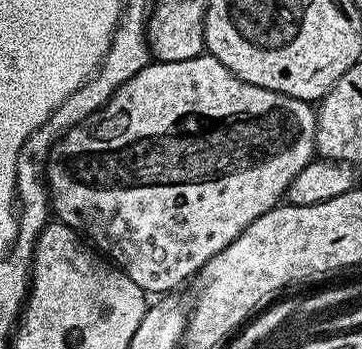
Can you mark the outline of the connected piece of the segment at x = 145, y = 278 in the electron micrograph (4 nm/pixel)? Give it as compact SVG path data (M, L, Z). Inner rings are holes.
M209 55L189 58L185 62L150 62L125 81L97 112L86 122L69 127L69 129L55 140L55 149L51 158L45 164L45 183L50 195L50 211L54 219L61 224L68 224L70 228L82 234L106 259L116 268L121 269L141 290L148 294L171 294L176 291L178 284L192 279L200 268L213 258L229 242L233 242L261 214L276 207L286 197L287 187L305 170L305 166L316 159L315 151L315 117L316 109L306 100L289 98L280 92L265 90L261 86L253 86L237 74L233 74L217 58Z

